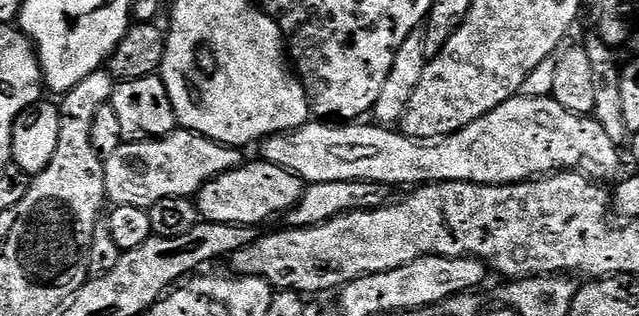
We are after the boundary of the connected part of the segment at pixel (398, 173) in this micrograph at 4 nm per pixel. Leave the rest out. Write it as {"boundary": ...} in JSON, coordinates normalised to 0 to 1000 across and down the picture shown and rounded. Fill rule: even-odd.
{"boundary":[[[823,301],[798,307],[790,326],[772,339],[772,351],[753,364],[753,377],[740,377],[740,389],[721,402],[721,415],[709,415],[695,434],[682,434],[678,446],[660,446],[651,434],[635,434],[628,415],[620,415],[612,402],[601,402],[592,389],[579,389],[581,396],[562,392],[568,389],[507,389],[499,377],[487,377],[482,380],[479,396],[473,396],[469,408],[454,408],[449,421],[430,421],[424,434],[412,437],[402,459],[402,472],[405,472],[404,494],[421,516],[438,522],[454,547],[465,551],[474,576],[488,585],[496,579],[534,579],[535,573],[587,573],[593,585],[607,592],[617,592],[617,585],[654,592],[657,585],[671,585],[682,573],[732,573],[748,585],[806,585],[811,573],[829,573],[839,560],[876,541],[900,541],[908,528],[931,566],[945,566],[944,560],[950,560],[955,547],[962,547],[969,535],[970,462],[959,440],[953,440],[953,427],[947,427],[947,411],[941,405],[941,389],[934,389],[930,367],[884,351],[884,339],[878,339],[878,326],[872,326],[864,307],[828,307]]]}

